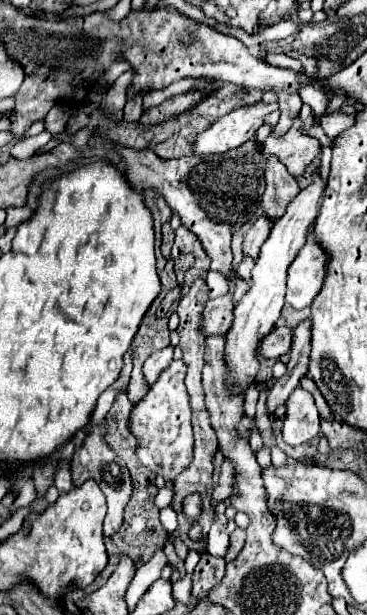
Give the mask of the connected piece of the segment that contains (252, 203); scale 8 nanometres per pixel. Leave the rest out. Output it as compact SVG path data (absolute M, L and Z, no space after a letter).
M246 141L222 155L192 155L180 159L160 159L152 149L122 149L120 165L132 185L136 183L138 189L158 189L162 193L172 211L180 215L182 225L202 241L212 259L210 269L222 273L230 285L234 285L238 275L232 271L232 233L254 215L264 195L264 169L258 143Z

